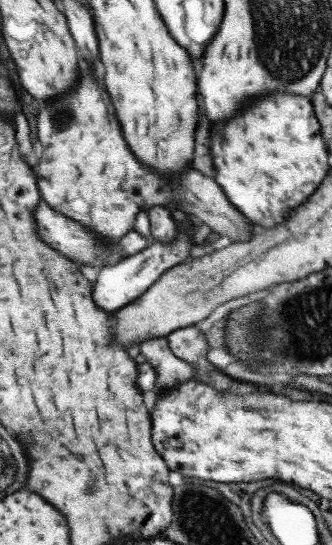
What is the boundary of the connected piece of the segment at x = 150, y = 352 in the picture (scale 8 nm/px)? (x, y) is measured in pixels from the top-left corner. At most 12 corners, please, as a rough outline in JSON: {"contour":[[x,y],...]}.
{"contour":[[167,336],[151,337],[141,353],[158,373],[156,393],[196,375],[195,363],[171,350]]}

